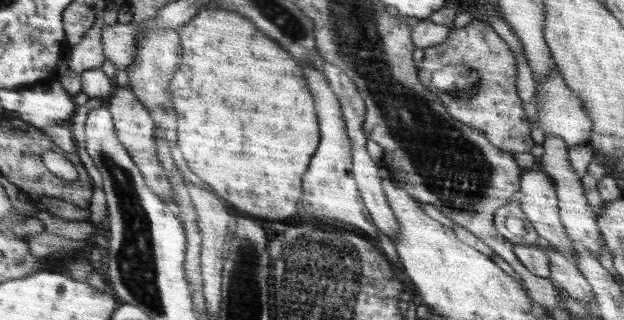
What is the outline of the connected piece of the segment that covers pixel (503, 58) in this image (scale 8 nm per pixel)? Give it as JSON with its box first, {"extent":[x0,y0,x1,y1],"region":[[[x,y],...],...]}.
{"extent":[418,21,535,153],"region":[[[471,21],[463,28],[451,28],[447,39],[439,45],[424,49],[424,58],[418,67],[418,78],[423,87],[431,91],[454,119],[474,128],[489,138],[489,141],[503,151],[527,153],[535,146],[531,138],[529,123],[525,116],[522,99],[517,93],[518,63],[507,42],[489,25]]]}

